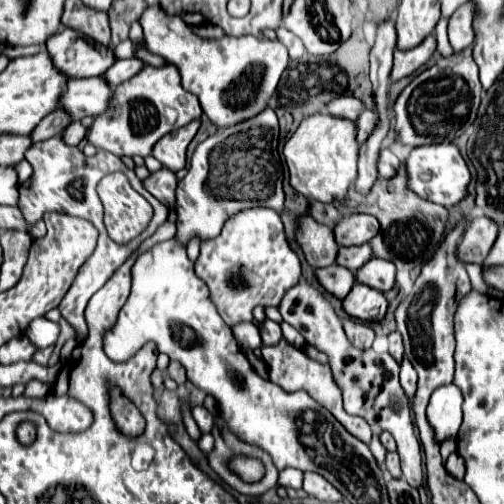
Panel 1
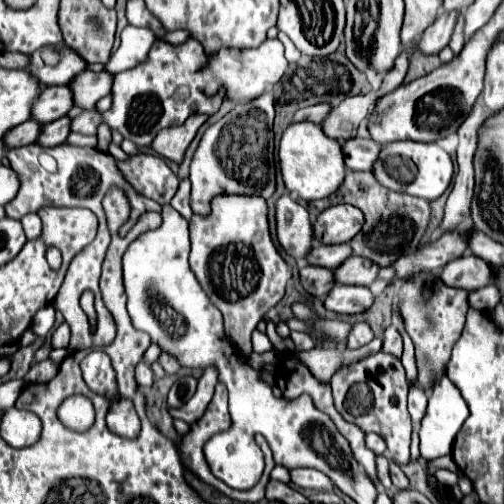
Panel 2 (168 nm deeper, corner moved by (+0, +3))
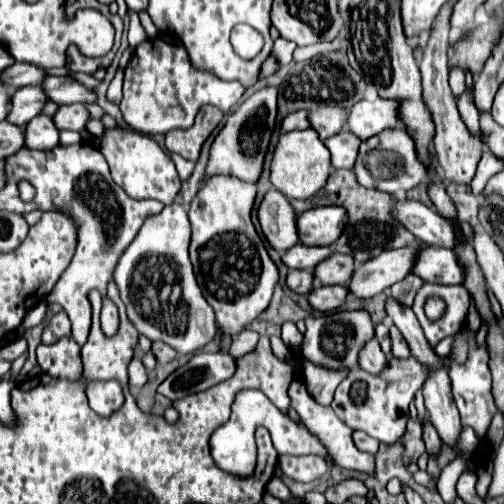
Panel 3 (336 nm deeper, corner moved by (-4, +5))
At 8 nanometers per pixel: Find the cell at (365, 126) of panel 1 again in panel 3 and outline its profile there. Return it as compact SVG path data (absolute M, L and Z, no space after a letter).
M323 106L323 108L317 108L317 110L309 112L307 120L309 120L311 128L319 134L319 138L325 140L325 138L335 136L343 128L343 124L347 120L347 112L341 110L341 108Z

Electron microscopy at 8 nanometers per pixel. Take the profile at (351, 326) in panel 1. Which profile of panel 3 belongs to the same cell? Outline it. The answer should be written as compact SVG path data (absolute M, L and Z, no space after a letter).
M375 338L371 342L367 342L365 348L361 350L361 354L359 354L359 366L365 372L371 372L373 376L379 374L379 372L383 372L383 368L387 366L387 356L381 352L379 342Z

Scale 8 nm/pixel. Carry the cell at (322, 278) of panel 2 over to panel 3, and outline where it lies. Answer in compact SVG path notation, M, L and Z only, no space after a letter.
M289 270L285 284L289 290L307 296L311 292L311 284L313 284L313 272L305 272L305 270Z

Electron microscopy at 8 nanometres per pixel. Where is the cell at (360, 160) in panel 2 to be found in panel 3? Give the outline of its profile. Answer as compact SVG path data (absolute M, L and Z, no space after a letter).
M341 130L339 134L331 136L331 140L323 142L327 150L331 152L331 166L333 168L353 168L361 140L351 134L349 130Z

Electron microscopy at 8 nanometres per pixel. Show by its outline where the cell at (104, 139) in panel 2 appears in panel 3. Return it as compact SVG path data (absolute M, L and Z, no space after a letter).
M49 76L41 84L45 96L53 100L55 104L73 104L73 102L95 102L97 96L93 90L87 90L79 82L75 82L69 76Z

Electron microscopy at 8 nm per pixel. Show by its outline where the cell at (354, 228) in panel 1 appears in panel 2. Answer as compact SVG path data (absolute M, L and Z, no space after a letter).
M337 204L319 214L313 224L315 238L323 244L349 242L363 228L363 212L351 204Z

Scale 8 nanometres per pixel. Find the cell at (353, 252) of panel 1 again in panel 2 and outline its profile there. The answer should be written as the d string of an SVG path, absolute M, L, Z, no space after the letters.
M315 242L315 248L307 256L307 262L309 264L315 264L315 266L325 266L325 268L335 270L349 256L351 256L351 246L349 244L327 246L323 242Z

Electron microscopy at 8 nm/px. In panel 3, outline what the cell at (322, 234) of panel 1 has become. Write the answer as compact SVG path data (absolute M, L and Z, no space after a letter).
M271 188L263 196L259 210L257 210L257 218L261 224L261 232L265 234L267 242L277 252L285 252L287 248L291 248L299 242L297 226L295 226L297 214L293 212L287 198L281 192L277 192L275 188Z

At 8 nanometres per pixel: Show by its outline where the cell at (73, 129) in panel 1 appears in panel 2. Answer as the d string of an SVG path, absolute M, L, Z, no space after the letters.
M63 116L55 122L49 122L49 124L43 124L43 130L39 134L39 144L49 148L49 146L59 146L67 140L67 136L71 134L71 118Z

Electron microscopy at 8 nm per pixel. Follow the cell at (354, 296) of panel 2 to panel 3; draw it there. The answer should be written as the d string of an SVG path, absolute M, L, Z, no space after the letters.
M315 286L307 296L311 308L319 312L337 310L345 302L345 298L347 298L347 288L343 286Z

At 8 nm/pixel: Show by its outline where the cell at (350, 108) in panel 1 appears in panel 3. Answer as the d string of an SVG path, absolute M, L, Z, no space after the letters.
M305 110L287 114L287 116L281 120L281 134L291 132L291 130L305 130L305 128L309 128L309 124L307 124L307 112L305 112Z

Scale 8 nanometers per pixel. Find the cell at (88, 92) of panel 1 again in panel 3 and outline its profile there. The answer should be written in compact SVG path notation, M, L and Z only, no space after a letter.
M39 86L19 88L11 96L11 112L7 116L7 122L23 128L23 124L27 124L27 120L41 114L41 108L45 102L47 102L47 98L43 96Z

